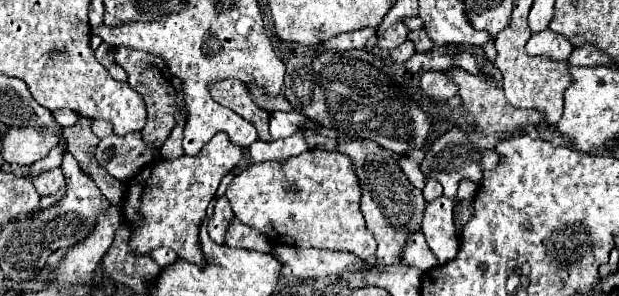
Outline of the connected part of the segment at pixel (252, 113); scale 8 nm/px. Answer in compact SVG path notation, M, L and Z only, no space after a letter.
M237 79L219 81L217 85L211 85L211 95L223 107L229 107L243 119L253 121L257 125L257 133L261 141L271 141L269 139L269 113L253 101L249 87L243 81L237 81Z

